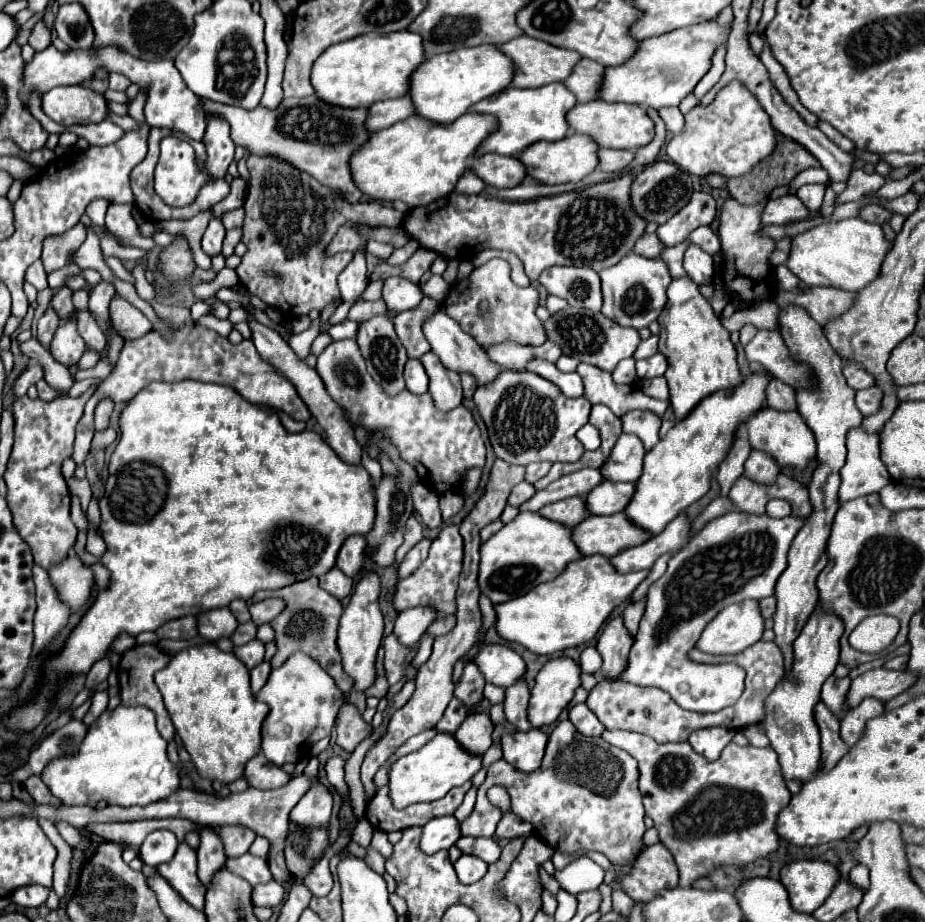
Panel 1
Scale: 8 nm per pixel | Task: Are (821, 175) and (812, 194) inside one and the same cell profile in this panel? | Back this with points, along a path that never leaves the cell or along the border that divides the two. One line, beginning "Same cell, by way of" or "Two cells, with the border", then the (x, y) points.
Two cells, with the border (795, 194), (797, 192), (797, 189), (799, 189), (799, 187), (802, 187), (804, 184), (818, 183), (826, 186)

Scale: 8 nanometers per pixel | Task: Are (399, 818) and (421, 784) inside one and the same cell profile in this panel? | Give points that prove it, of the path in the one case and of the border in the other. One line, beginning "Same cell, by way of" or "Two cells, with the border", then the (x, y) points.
Two cells, with the border (388, 786), (392, 806), (402, 809), (412, 804), (442, 799), (451, 789), (462, 787), (463, 783), (471, 780)

